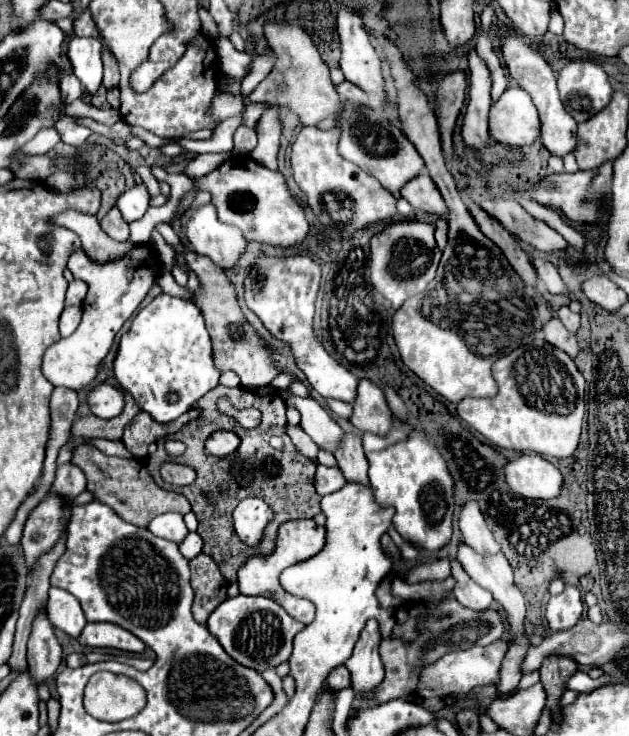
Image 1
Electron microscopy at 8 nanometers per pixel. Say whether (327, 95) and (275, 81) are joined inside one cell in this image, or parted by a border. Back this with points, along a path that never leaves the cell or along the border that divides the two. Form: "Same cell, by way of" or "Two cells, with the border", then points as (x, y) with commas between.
Same cell, by way of (301, 97)

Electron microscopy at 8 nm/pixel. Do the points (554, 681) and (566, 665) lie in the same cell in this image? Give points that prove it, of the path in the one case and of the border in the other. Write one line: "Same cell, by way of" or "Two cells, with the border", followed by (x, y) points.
Same cell, by way of (560, 681)

